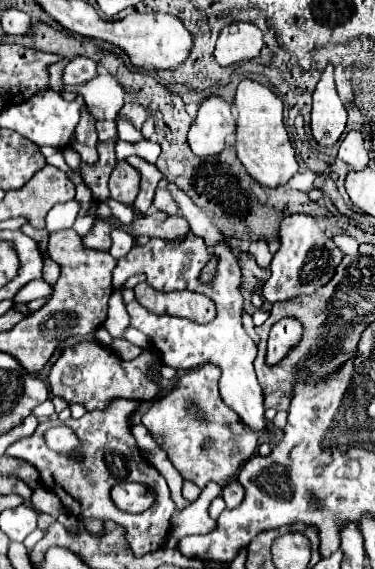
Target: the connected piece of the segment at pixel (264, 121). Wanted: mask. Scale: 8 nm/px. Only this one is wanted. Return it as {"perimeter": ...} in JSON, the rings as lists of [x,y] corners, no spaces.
{"perimeter":[[[244,79],[236,91],[236,115],[238,115],[238,137],[236,151],[246,171],[264,187],[286,185],[298,171],[294,147],[288,139],[288,131],[282,123],[282,101],[264,85]]]}

